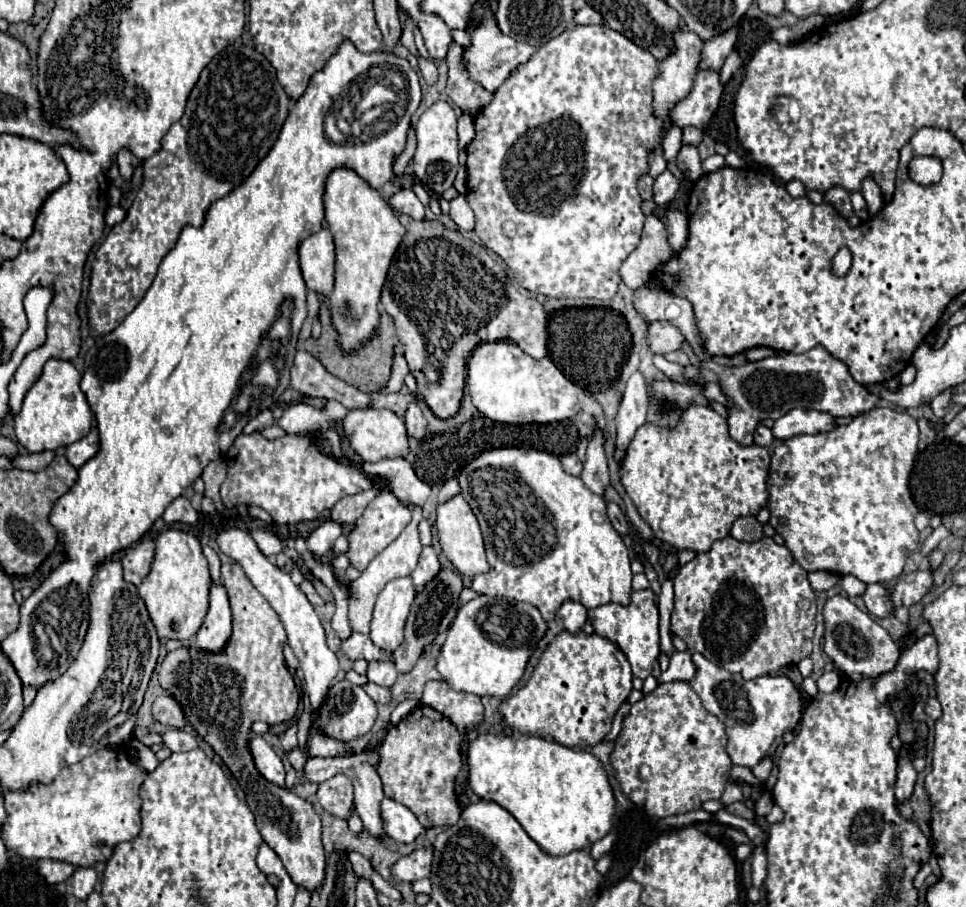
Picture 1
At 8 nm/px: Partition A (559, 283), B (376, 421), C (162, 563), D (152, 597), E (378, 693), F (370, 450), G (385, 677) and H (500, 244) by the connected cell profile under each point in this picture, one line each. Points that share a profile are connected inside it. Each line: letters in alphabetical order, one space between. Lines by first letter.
A H
B F
C D
E
G

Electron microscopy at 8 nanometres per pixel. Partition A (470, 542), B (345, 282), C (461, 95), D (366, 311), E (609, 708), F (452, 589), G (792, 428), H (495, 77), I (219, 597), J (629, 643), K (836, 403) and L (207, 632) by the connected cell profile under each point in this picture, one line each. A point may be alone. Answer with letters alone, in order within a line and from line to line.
A
B D
C
E
F
G
H
I L
J
K

